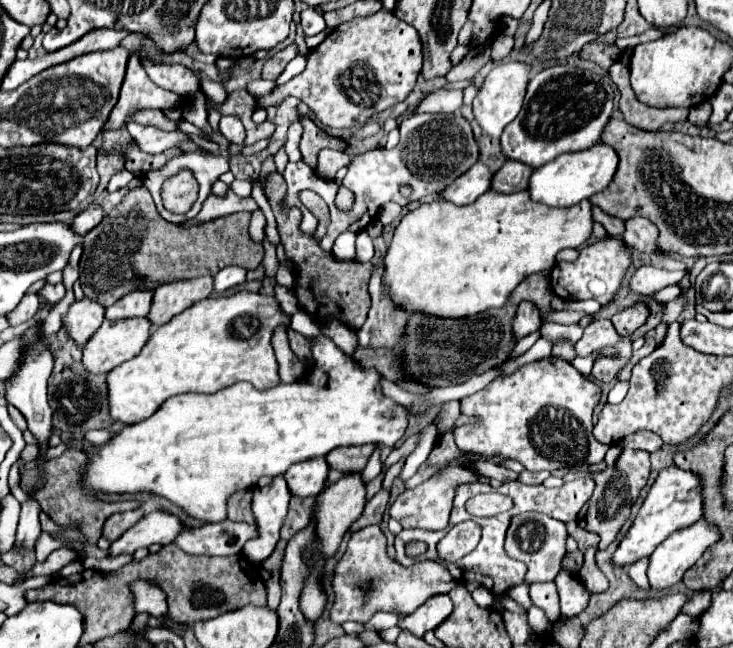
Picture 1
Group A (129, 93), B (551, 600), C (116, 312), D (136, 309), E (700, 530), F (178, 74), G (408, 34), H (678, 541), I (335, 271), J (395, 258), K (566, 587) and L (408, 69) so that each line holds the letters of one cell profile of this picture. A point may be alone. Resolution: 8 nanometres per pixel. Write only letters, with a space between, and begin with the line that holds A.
A
B
C D
E H
F
G L
I
J
K

